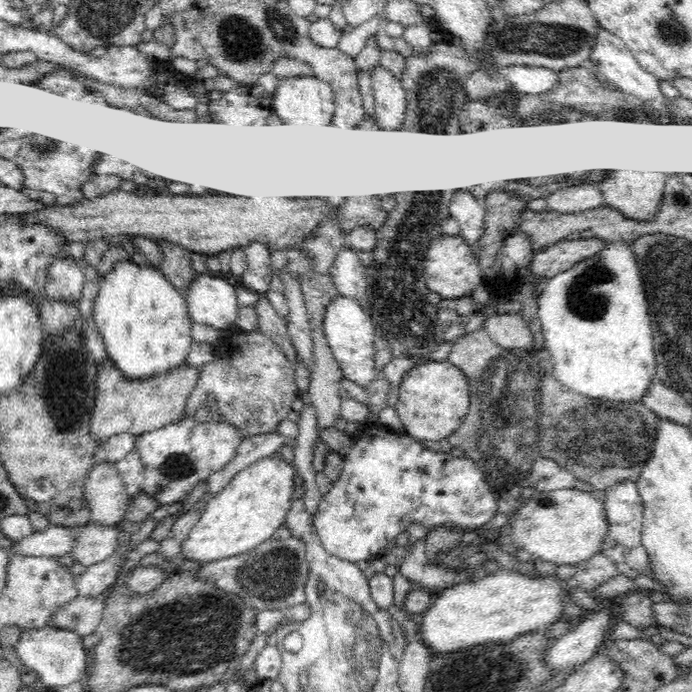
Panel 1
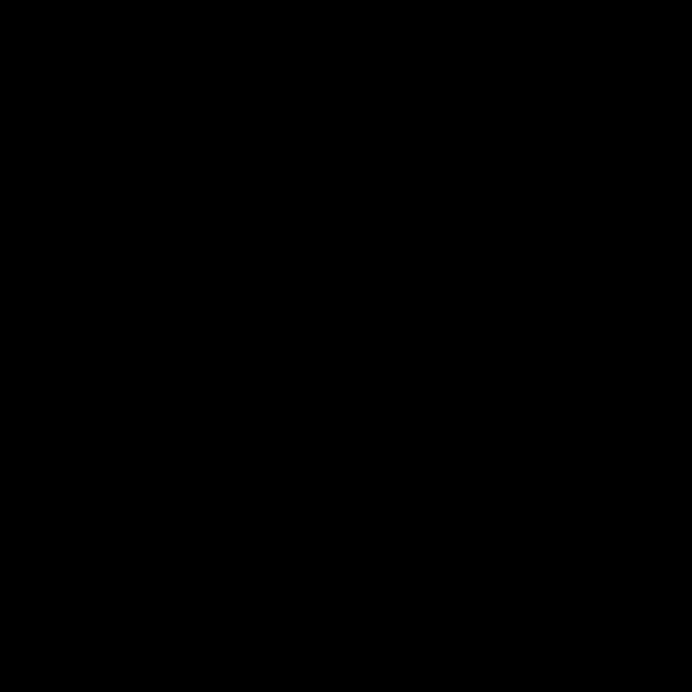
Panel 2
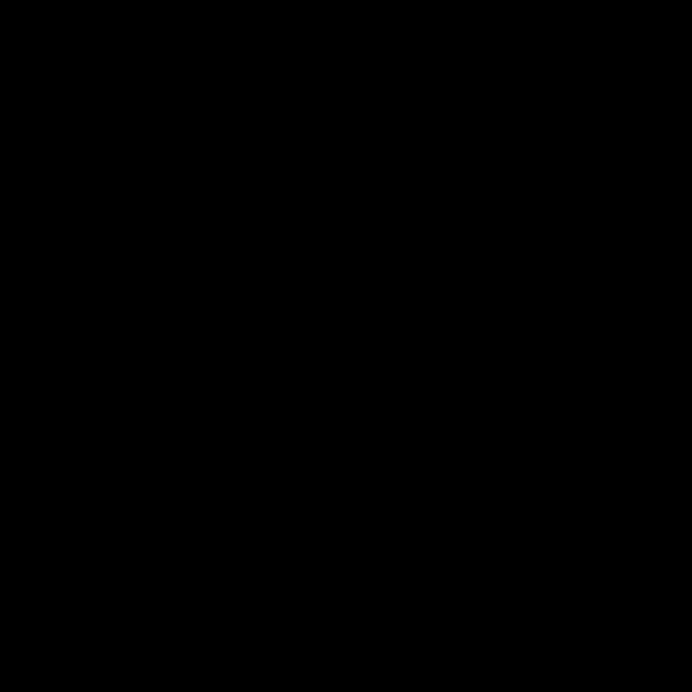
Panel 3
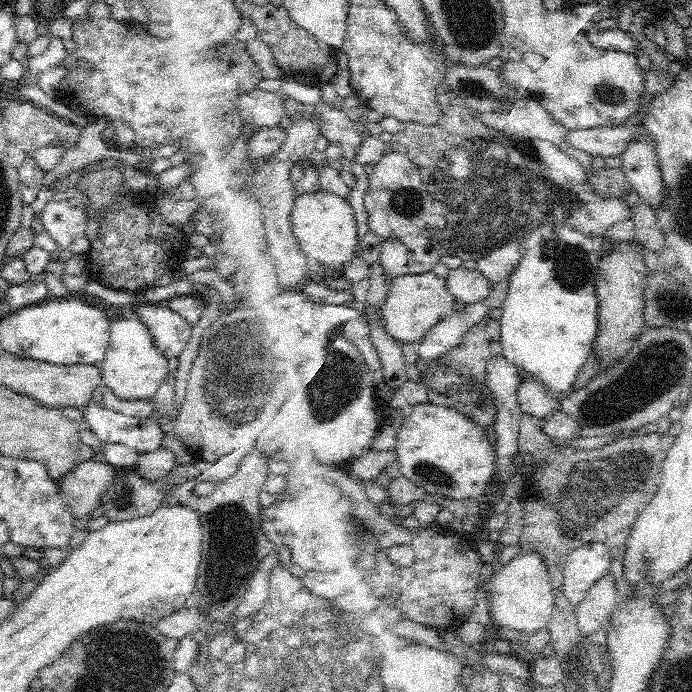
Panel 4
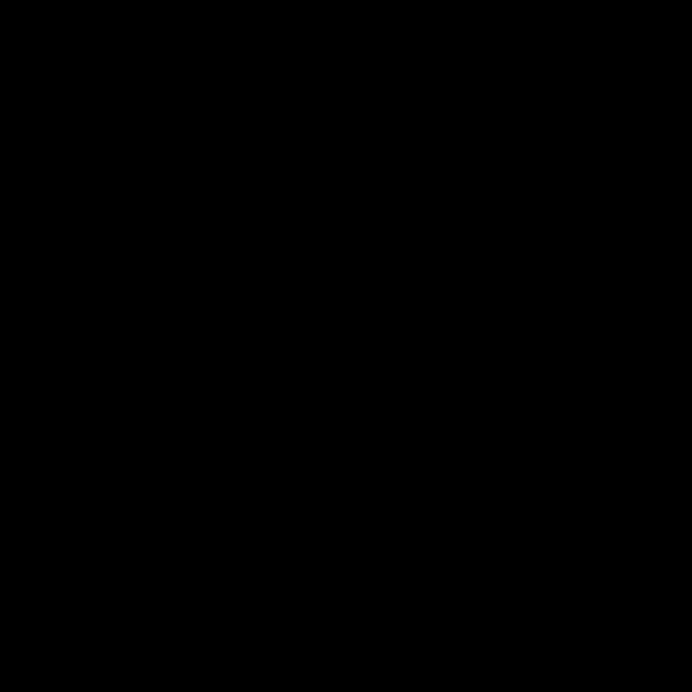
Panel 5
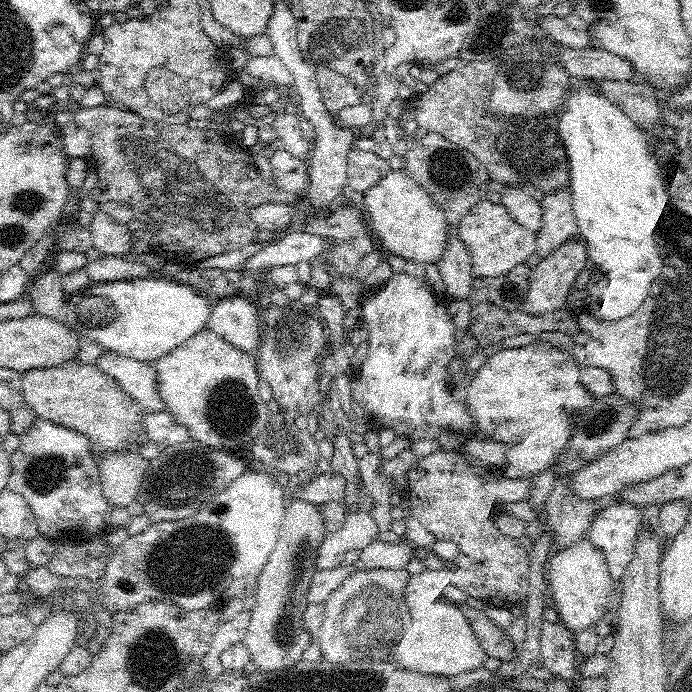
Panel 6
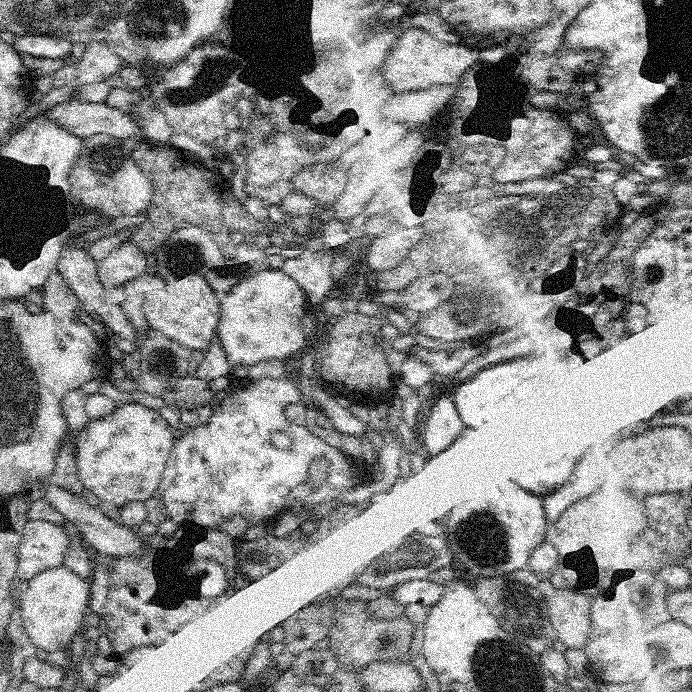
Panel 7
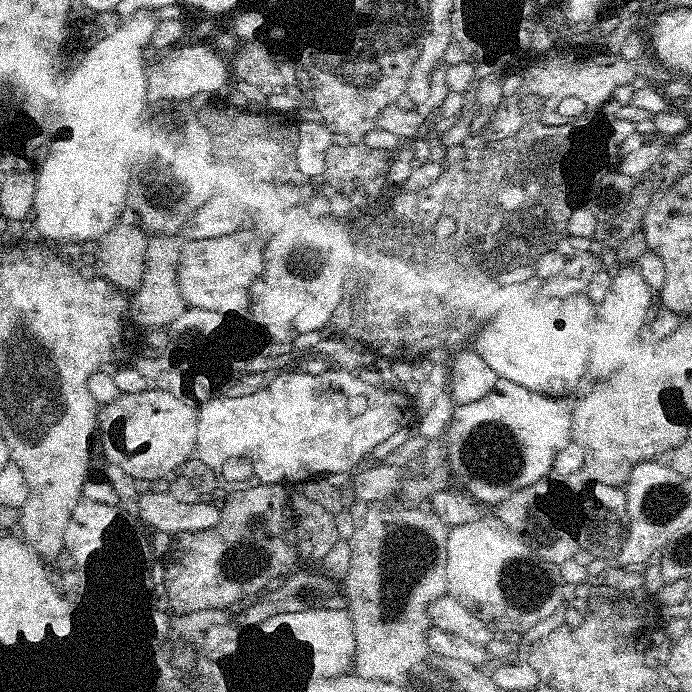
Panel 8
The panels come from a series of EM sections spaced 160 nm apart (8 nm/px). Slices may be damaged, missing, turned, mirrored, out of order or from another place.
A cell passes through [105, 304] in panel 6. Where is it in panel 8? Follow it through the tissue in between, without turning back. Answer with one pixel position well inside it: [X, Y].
[544, 351]

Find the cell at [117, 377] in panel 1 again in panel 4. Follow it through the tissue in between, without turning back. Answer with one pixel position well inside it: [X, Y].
[71, 387]

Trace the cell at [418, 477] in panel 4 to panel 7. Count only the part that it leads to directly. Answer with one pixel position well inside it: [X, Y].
[124, 458]

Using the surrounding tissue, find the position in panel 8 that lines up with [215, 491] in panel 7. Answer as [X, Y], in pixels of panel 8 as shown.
[257, 452]

